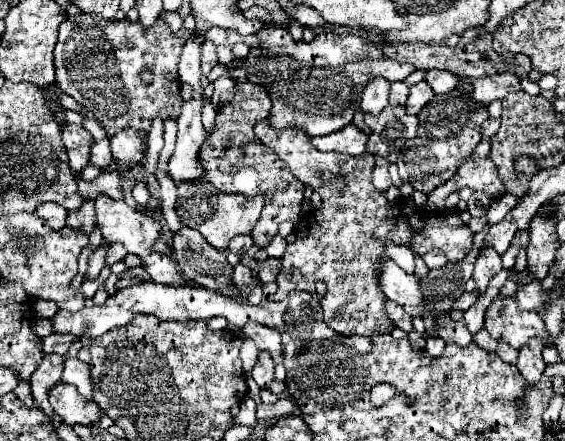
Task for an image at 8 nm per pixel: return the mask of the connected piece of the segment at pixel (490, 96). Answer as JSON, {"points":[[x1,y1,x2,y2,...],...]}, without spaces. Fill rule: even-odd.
{"points":[[499,73,495,77,481,77,477,81,471,81,467,77,467,83,473,85,473,89,469,93,473,97,473,101,479,101,483,105,489,105,495,99,505,99,509,93,521,89,519,77,515,77,511,73]]}

